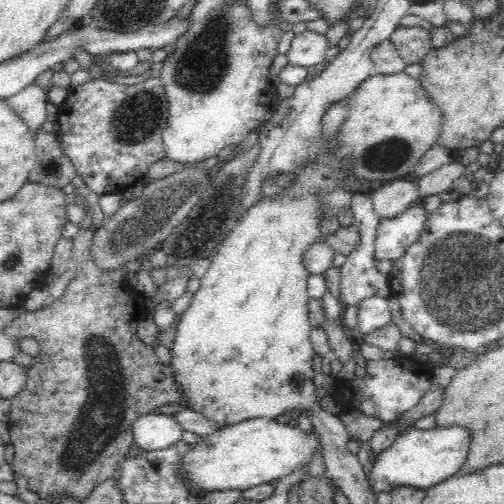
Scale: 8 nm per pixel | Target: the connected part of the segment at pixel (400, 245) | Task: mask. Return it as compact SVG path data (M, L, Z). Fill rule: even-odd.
M416 199L394 218L380 219L375 236L374 256L378 260L396 261L408 246L416 242L427 221L424 202Z

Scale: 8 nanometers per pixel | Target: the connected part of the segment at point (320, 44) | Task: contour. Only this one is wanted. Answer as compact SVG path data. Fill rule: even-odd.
M308 29L294 34L291 45L286 53L288 64L294 66L316 66L324 61L329 48L325 34L318 34Z

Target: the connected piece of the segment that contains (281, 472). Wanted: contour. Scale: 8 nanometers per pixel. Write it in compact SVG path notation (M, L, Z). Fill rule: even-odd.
M251 418L220 427L202 437L202 442L192 444L182 456L181 474L189 479L192 487L201 491L242 491L258 484L275 483L299 467L308 468L316 448L322 452L314 432L306 433L298 426L281 424L272 419Z

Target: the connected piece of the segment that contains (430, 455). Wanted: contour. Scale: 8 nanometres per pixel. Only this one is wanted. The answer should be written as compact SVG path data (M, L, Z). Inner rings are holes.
M460 425L418 429L414 426L396 437L386 450L376 455L372 472L368 475L368 485L374 493L389 492L397 486L424 489L440 484L455 476L466 463L470 450L468 428Z

